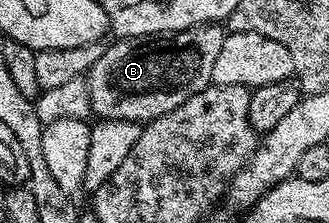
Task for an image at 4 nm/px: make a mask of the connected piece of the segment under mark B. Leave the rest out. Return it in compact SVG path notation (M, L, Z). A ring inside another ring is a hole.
M217 23L199 24L197 27L183 29L173 34L166 34L164 37L153 37L146 41L142 39L120 39L113 41L105 47L103 57L99 57L99 61L95 61L95 65L90 69L87 76L89 85L89 105L92 114L98 120L103 119L126 119L132 123L146 124L150 119L157 119L163 113L171 113L171 109L175 109L179 105L183 105L183 101L187 101L187 97L195 97L195 93L199 93L203 88L213 83L213 70L215 69L215 60L219 58L219 49L223 49L223 41L227 34L224 26Z

